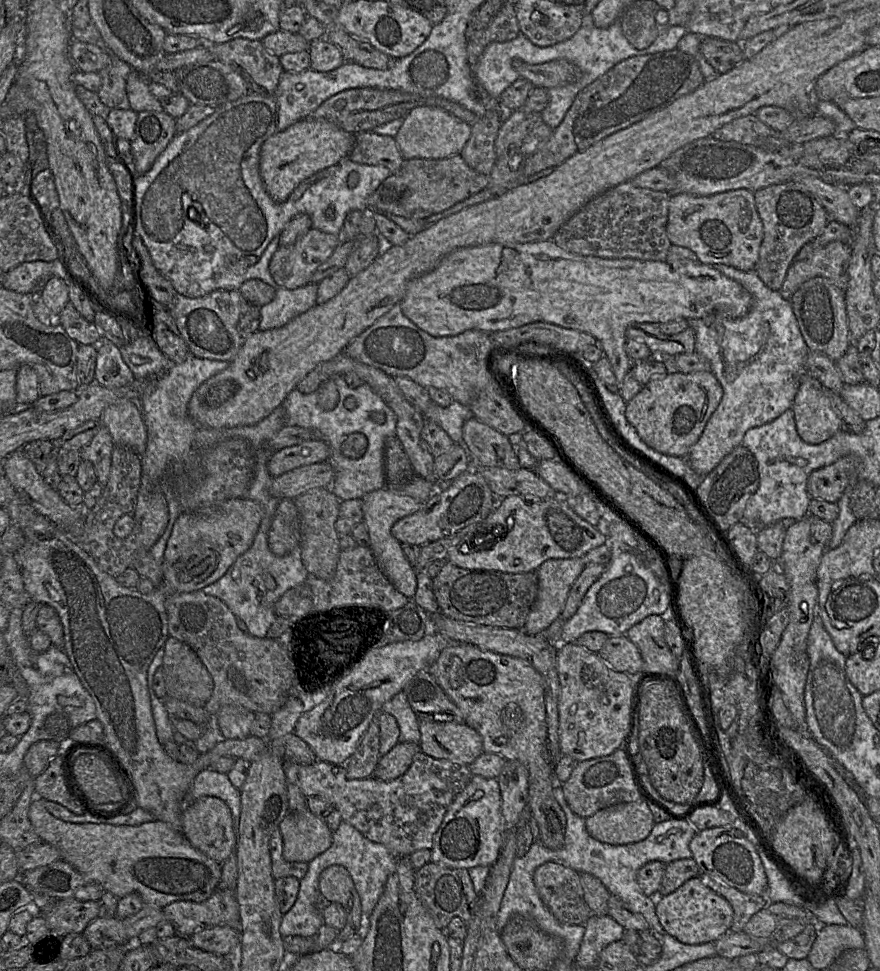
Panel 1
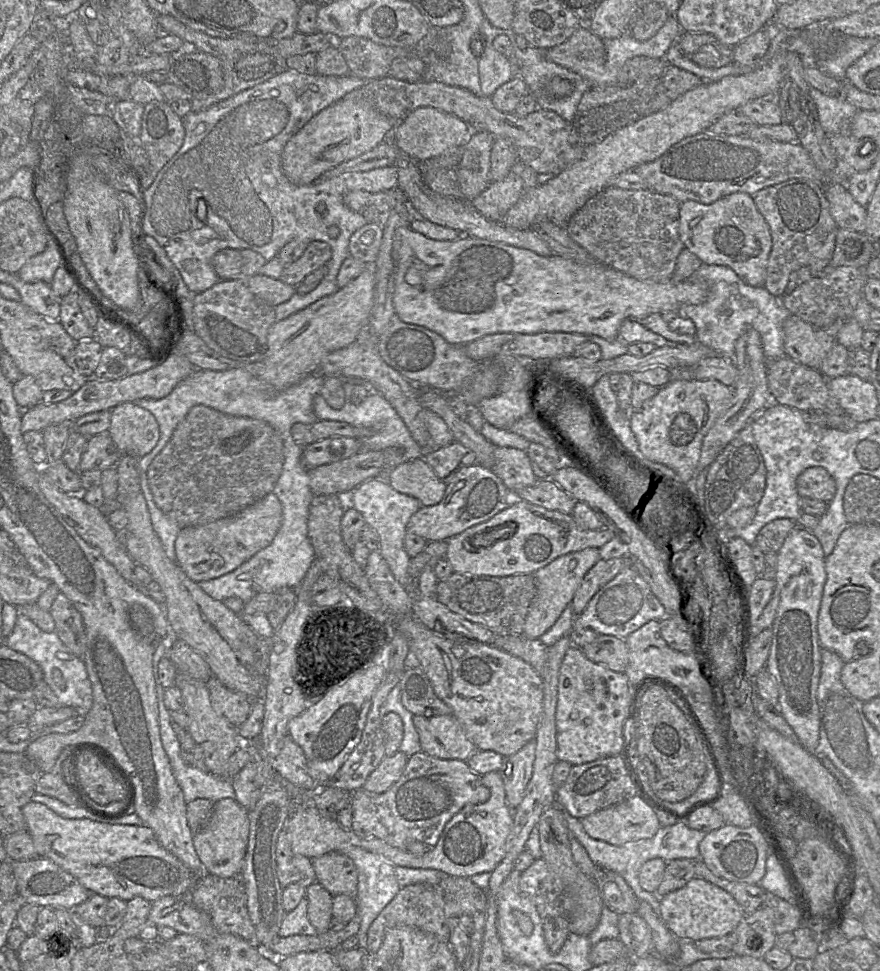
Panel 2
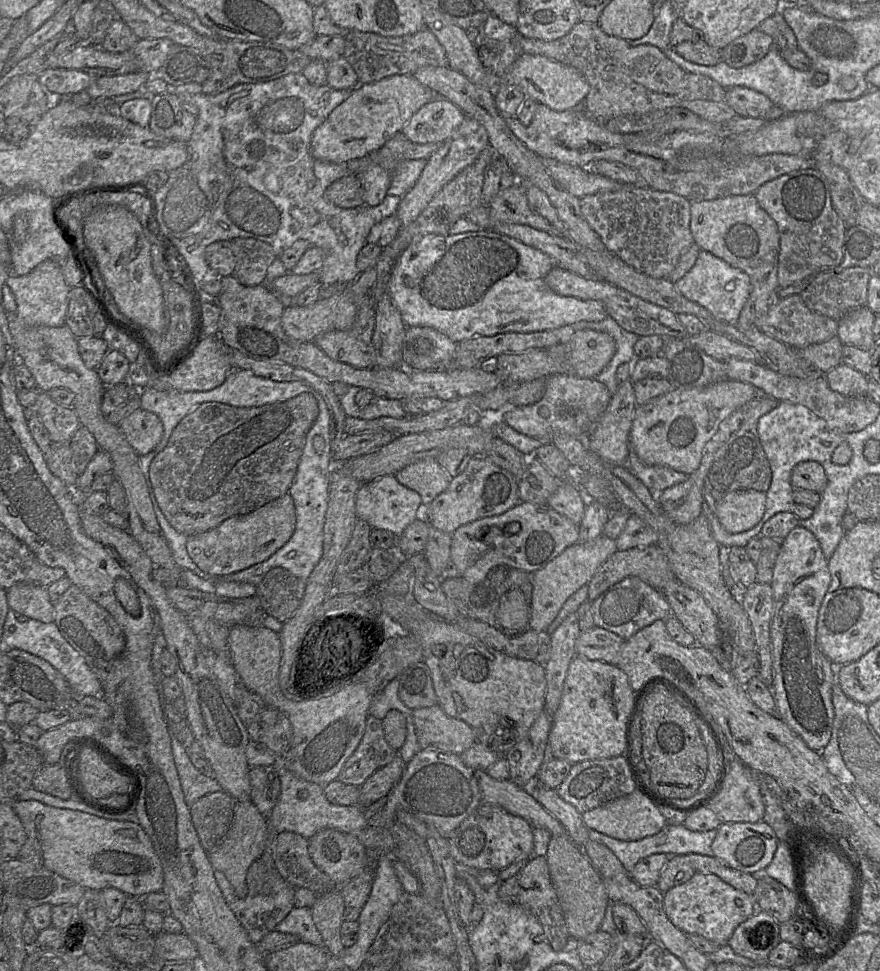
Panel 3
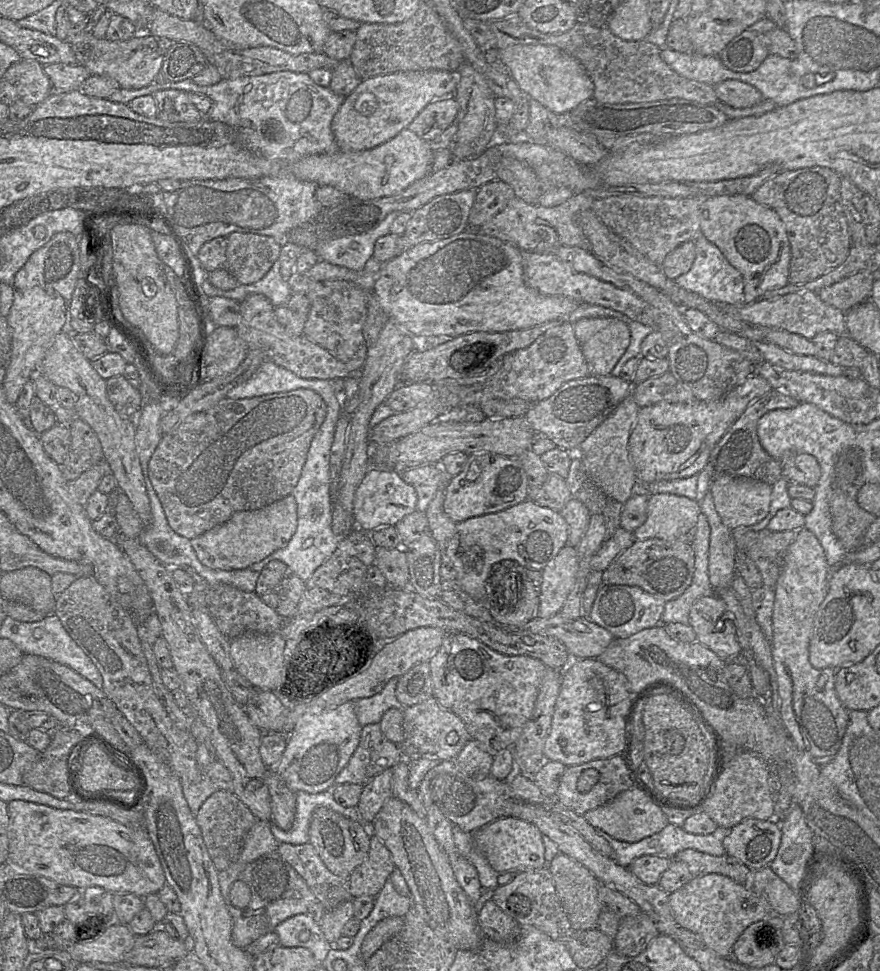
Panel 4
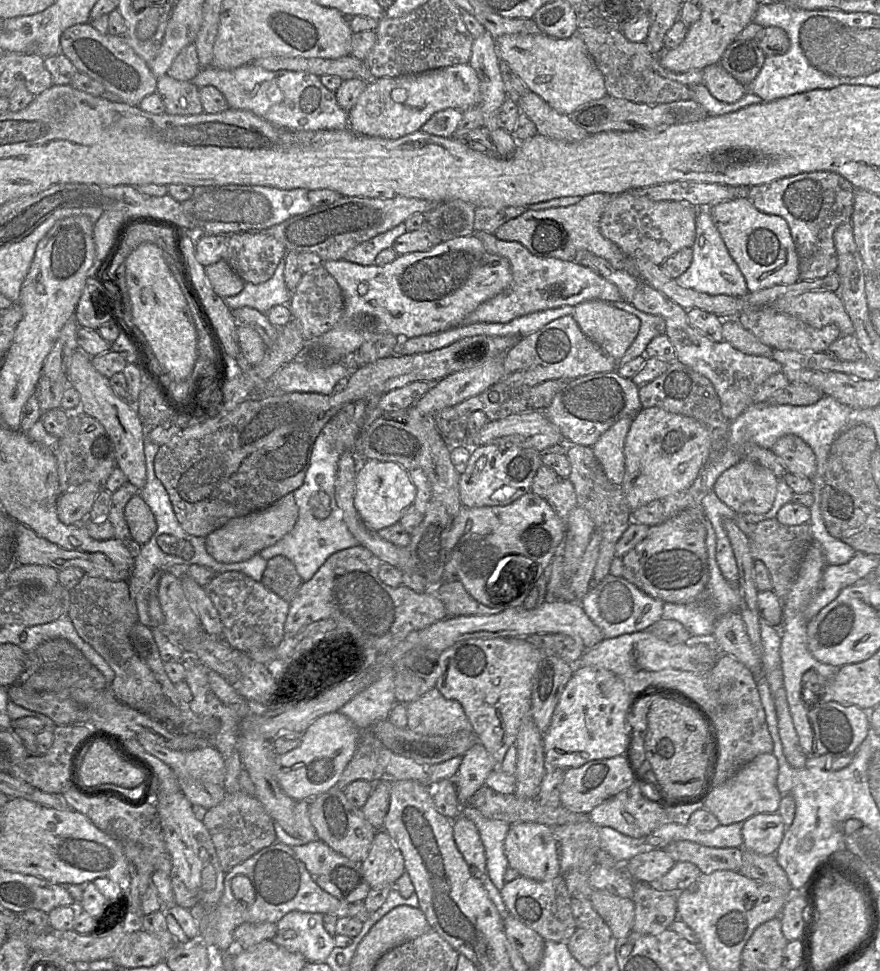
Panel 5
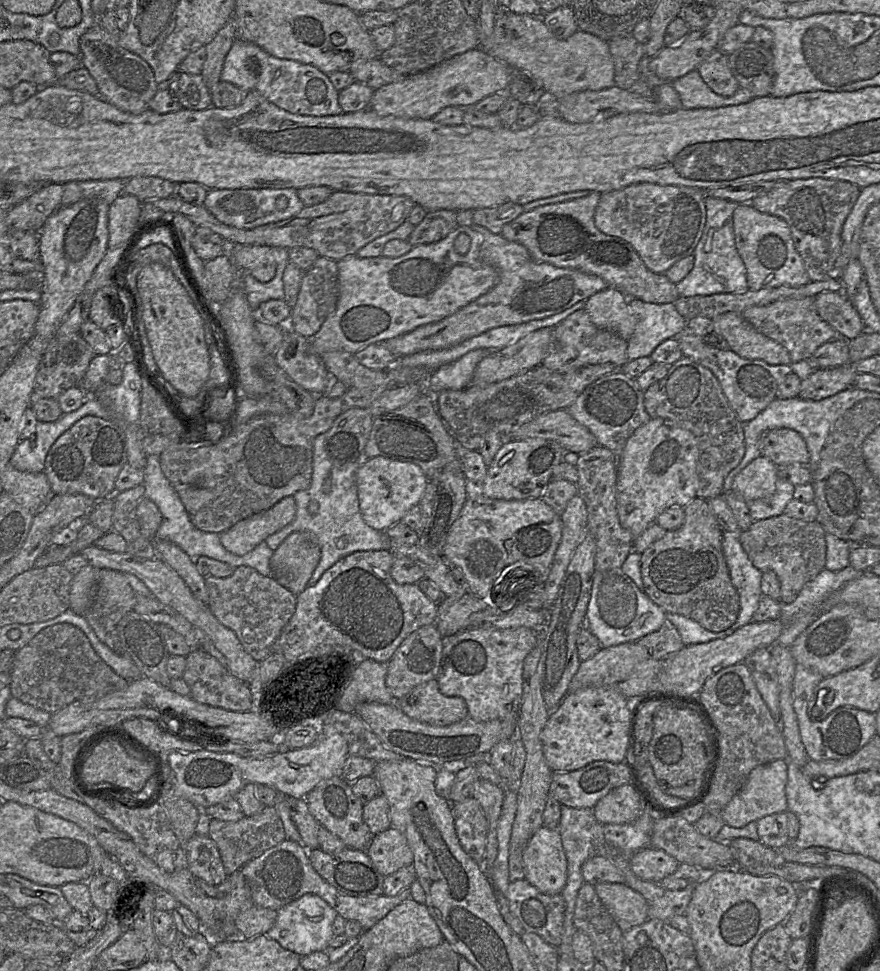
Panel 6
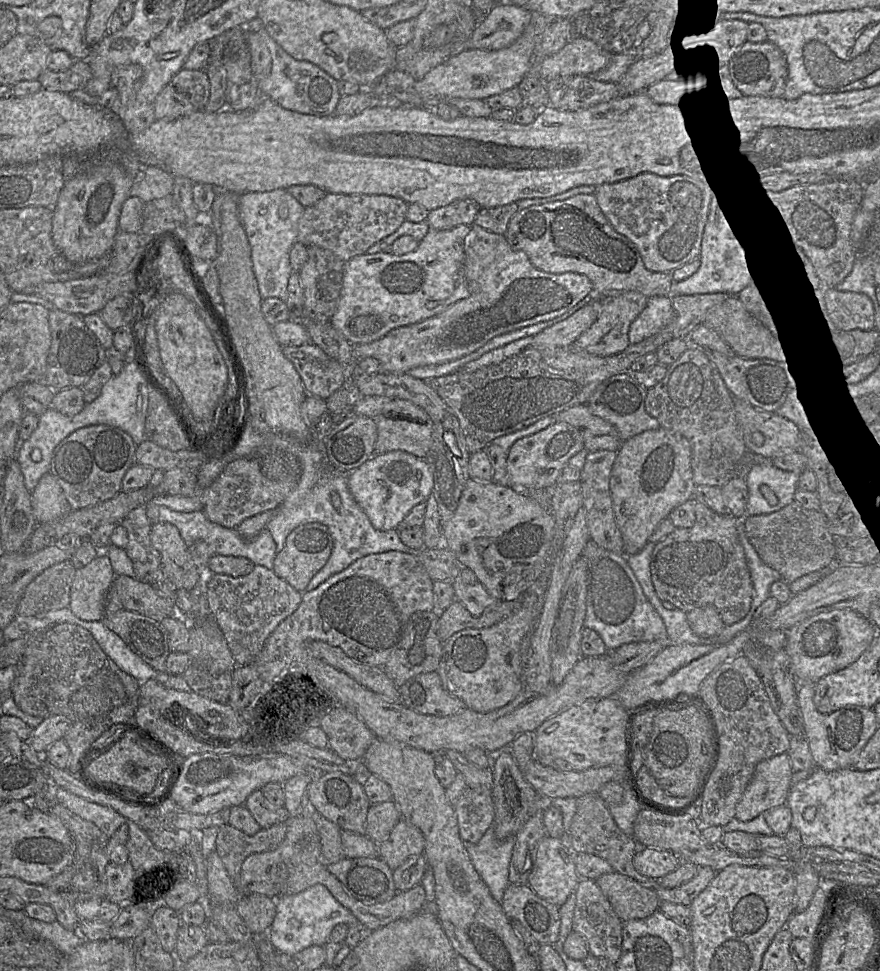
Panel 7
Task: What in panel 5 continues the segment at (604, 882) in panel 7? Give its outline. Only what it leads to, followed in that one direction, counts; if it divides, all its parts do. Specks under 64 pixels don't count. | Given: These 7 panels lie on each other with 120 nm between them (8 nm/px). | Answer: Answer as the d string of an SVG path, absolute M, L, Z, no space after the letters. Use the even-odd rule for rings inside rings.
M594 890L590 899L596 912L607 923L617 940L629 935L635 917L635 904L632 899L605 890Z

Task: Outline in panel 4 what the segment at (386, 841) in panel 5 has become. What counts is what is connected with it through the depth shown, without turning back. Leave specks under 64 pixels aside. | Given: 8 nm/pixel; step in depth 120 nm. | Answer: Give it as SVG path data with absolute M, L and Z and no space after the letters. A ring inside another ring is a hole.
M372 835L366 859L348 877L352 898L376 897L395 868L389 850Z

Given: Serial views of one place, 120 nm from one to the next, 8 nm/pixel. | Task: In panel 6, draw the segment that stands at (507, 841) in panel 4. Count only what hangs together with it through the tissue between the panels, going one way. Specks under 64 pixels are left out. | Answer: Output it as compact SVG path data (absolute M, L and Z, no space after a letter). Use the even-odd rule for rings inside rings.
M542 826L523 851L525 879L545 894L559 894L567 881L567 859L557 828Z

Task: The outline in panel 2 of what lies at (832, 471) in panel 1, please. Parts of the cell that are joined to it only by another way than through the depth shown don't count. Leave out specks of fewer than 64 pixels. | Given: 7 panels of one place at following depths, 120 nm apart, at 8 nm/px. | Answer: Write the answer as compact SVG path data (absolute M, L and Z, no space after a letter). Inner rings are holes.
M812 466L797 477L796 488L800 497L829 503L835 495L836 483L825 468Z

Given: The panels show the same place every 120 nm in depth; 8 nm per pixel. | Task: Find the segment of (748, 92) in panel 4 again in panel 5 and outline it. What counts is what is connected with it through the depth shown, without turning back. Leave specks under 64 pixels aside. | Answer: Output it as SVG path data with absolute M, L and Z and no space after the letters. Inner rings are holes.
M720 63L708 65L702 72L702 84L719 101L734 103L748 92L748 88L729 74Z

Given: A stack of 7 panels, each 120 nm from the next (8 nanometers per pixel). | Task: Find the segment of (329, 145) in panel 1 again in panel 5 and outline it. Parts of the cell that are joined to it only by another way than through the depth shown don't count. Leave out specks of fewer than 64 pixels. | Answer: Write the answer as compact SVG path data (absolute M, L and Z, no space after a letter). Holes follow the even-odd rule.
M469 63L375 78L367 83L356 104L347 112L348 128L360 135L397 139L421 130L438 111L455 108L463 112L477 106L479 100L479 79Z

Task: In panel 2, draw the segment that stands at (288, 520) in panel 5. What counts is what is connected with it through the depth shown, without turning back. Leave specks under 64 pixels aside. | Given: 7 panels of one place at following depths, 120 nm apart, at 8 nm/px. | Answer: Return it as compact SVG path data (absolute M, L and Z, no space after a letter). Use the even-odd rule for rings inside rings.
M270 493L229 517L181 528L175 541L176 563L195 583L219 578L269 546L281 527L282 517L282 504L274 493Z

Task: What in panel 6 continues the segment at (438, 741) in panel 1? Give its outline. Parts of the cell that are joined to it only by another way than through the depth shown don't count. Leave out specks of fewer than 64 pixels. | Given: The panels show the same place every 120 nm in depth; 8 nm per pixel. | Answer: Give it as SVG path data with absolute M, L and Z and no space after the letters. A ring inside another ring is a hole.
M436 679L414 687L397 705L410 718L433 726L448 726L468 716L464 699L443 695Z

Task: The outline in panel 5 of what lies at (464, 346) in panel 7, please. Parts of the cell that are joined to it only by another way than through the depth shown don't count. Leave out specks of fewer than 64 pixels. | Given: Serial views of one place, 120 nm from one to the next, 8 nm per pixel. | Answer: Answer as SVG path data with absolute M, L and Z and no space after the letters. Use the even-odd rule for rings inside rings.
M474 231L473 235L481 241L488 253L509 261L512 283L505 292L480 304L465 318L462 325L509 323L516 318L535 312L563 306L574 307L585 301L598 300L607 303L623 301L618 288L590 268L571 261L537 257L518 242L502 241L484 231Z

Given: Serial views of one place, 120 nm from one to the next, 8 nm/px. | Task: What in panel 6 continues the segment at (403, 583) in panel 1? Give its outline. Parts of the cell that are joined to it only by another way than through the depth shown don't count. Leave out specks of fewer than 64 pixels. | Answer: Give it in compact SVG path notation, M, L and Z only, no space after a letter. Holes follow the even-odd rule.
M382 456L367 459L356 472L359 508L366 524L385 531L400 522L413 506L419 504L428 480L416 464Z

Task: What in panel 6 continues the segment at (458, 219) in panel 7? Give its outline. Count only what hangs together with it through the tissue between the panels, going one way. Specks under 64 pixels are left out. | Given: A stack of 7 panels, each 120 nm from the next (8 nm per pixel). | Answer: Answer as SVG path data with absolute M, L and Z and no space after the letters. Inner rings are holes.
M446 209L429 211L425 218L415 226L407 241L413 247L435 243L457 227L457 211Z

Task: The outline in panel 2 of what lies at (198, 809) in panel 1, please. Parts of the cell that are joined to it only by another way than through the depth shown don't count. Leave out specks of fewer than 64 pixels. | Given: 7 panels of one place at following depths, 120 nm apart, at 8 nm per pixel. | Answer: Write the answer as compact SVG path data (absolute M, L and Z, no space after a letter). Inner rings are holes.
M223 798L215 802L205 827L193 835L194 848L204 865L205 873L222 878L234 877L241 873L247 850L249 826L248 810L236 799Z

